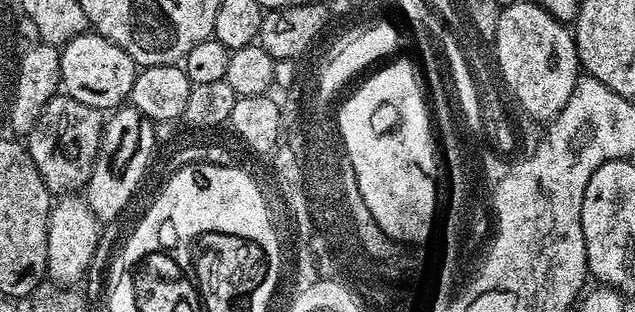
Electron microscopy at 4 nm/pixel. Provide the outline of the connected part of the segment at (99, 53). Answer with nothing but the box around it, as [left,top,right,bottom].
[60,31,137,111]

